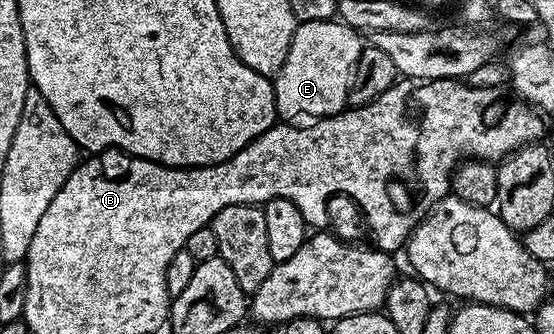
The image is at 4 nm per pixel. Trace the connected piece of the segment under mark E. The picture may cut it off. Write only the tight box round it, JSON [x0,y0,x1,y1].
[276,19,366,123]

